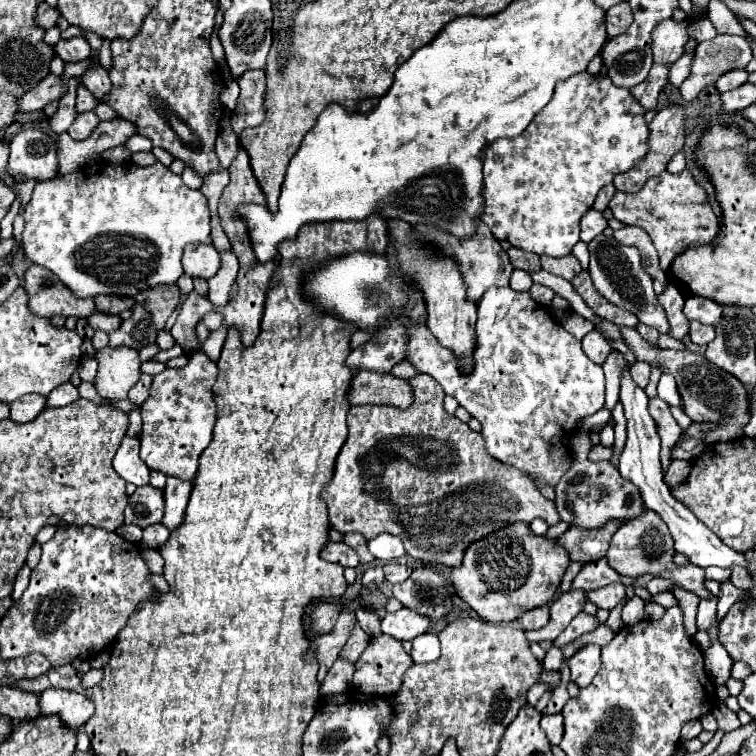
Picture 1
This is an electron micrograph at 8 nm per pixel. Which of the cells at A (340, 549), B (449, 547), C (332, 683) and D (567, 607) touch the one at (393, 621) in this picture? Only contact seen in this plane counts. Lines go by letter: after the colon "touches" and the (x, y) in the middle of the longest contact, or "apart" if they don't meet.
A: apart
B: apart
C: apart
D: apart

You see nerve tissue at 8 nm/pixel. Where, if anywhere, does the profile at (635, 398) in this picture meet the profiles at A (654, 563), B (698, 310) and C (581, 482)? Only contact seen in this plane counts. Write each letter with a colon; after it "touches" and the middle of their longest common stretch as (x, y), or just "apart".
A: touches (666, 525)
B: apart
C: touches (634, 485)

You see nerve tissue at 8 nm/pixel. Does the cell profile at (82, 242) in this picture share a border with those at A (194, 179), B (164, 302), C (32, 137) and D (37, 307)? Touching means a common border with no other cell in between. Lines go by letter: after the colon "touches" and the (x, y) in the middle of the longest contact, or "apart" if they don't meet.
A: touches (188, 185)
B: touches (153, 287)
C: touches (48, 179)
D: touches (61, 281)

